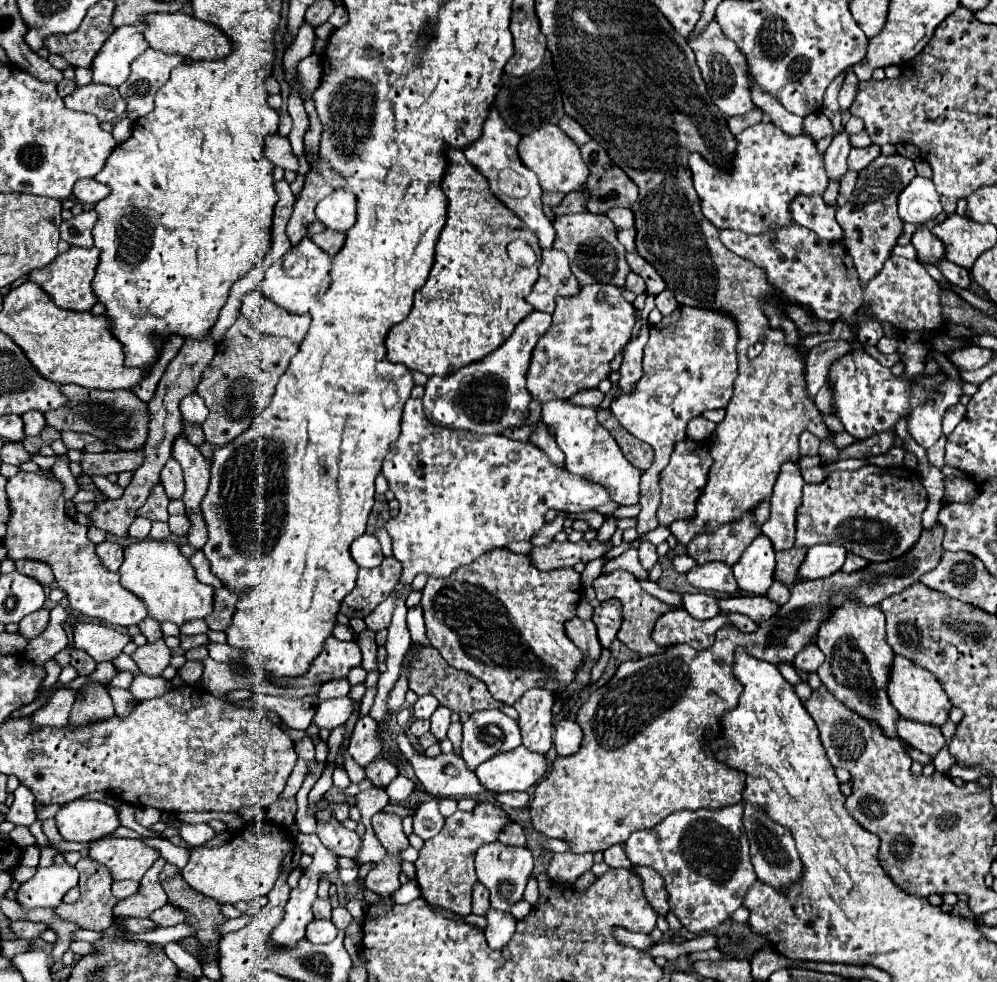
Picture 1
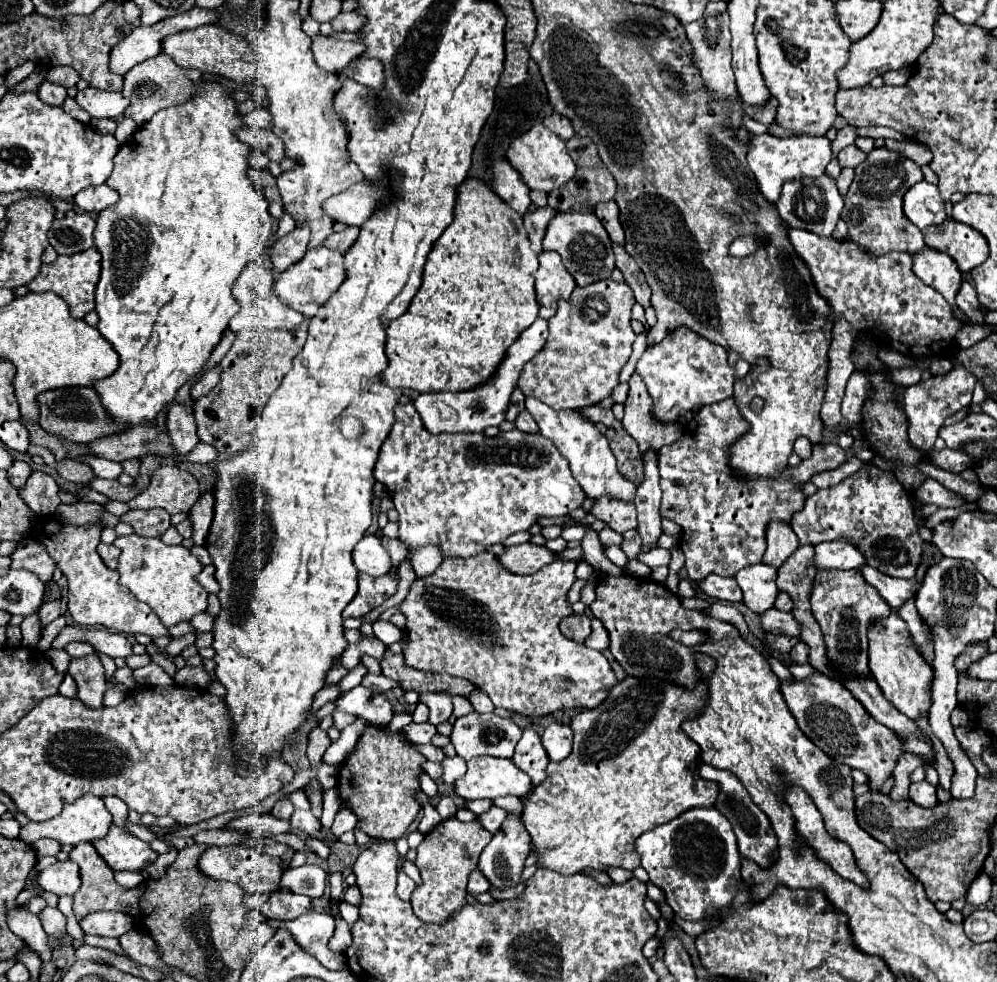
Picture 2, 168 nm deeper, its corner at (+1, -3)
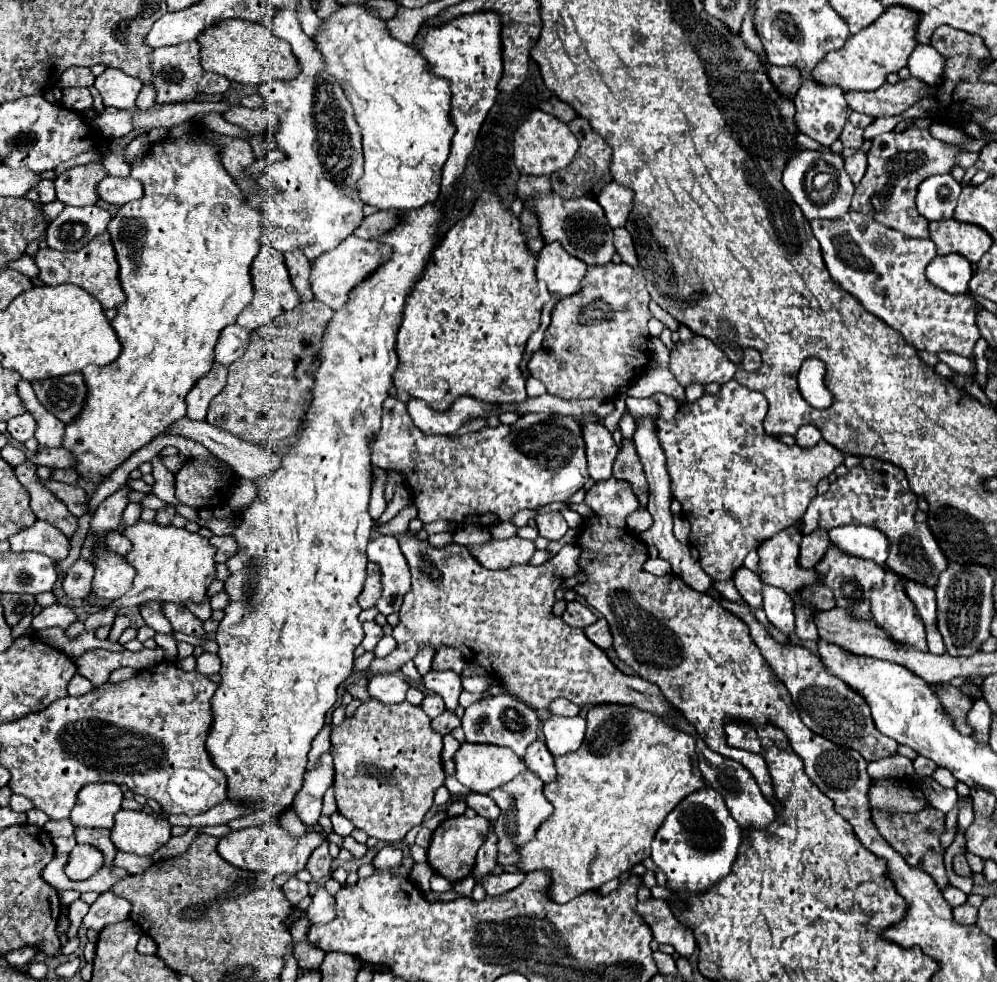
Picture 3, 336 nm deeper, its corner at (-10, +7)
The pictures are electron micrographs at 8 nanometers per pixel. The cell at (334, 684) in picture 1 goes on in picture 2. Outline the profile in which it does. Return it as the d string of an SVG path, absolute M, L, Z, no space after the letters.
M357 665L353 671L349 671L349 673L347 673L339 683L337 683L337 685L339 685L339 691L345 693L345 691L357 687L365 675L367 675L367 669L365 669L363 665Z

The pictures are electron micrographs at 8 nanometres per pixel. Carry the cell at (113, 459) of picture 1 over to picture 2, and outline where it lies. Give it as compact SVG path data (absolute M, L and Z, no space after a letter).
M63 459L59 463L57 471L59 471L59 475L63 479L73 481L73 483L79 483L79 485L87 485L95 477L95 473L93 473L93 469L89 465L79 463L79 461L73 461L73 459Z

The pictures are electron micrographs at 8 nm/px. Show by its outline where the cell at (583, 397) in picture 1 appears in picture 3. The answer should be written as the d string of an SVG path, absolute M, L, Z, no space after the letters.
M734 379L724 383L716 395L704 395L694 403L680 405L672 421L660 419L660 407L656 407L654 399L628 397L626 411L634 421L644 417L654 421L656 437L666 455L672 495L682 503L682 513L692 525L690 543L700 551L700 565L714 581L730 579L734 571L742 567L752 547L792 527L816 497L818 481L828 477L844 461L844 455L824 439L810 449L802 449L798 445L784 445L778 437L768 435L762 427L762 419L768 411L766 399Z

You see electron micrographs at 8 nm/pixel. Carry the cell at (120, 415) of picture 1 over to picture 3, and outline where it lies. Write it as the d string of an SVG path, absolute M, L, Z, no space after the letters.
M80 373L36 381L32 389L38 401L64 423L70 423L84 407L86 385Z

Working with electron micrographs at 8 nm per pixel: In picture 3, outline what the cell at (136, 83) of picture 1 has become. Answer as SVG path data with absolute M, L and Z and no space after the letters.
M184 41L170 47L160 47L152 53L152 71L154 71L154 87L158 91L156 103L178 103L190 101L198 93L218 95L230 89L230 81L216 73L204 73L200 65L200 43L198 41Z

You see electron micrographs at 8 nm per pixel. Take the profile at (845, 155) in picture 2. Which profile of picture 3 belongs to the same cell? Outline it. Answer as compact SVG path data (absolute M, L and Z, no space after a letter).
M846 123L842 133L840 133L840 141L844 147L852 147L852 149L860 149L860 145L864 143L862 139L862 129L856 129L854 125Z

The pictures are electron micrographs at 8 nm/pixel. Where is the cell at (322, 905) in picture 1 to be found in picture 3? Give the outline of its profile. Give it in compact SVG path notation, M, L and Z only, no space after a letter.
M292 877L290 881L286 881L282 885L282 891L286 895L286 899L292 903L292 905L298 905L306 895L308 895L308 883L302 883L298 881L296 877Z

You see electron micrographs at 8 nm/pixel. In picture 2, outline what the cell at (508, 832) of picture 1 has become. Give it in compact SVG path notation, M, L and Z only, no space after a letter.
M491 807L489 811L481 813L477 819L481 821L481 825L483 825L491 835L497 835L497 833L501 831L503 821L507 819L507 811L501 809L501 807Z

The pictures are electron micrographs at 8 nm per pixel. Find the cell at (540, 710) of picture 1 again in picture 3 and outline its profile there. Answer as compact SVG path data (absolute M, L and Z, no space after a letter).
M534 741L526 755L524 755L524 763L544 781L544 783L552 783L556 779L556 767L554 767L554 757L552 753L546 749L546 745L542 741Z

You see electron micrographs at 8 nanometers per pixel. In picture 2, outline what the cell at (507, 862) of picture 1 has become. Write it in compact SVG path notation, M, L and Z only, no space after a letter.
M509 815L501 827L503 831L491 839L479 857L479 871L495 889L511 889L521 881L525 859L531 851L531 837L523 823Z

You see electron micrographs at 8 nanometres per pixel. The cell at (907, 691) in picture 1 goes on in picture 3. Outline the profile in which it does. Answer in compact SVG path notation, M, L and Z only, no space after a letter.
M886 567L888 577L884 577L884 585L872 589L870 597L870 613L876 623L892 635L894 641L912 645L916 649L928 649L924 637L924 623L916 613L912 601L904 593L902 579Z

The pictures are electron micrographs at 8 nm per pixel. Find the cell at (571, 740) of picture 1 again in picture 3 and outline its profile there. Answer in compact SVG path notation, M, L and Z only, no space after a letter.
M548 717L544 721L544 737L548 751L558 757L576 751L582 745L586 733L586 719L576 717Z

